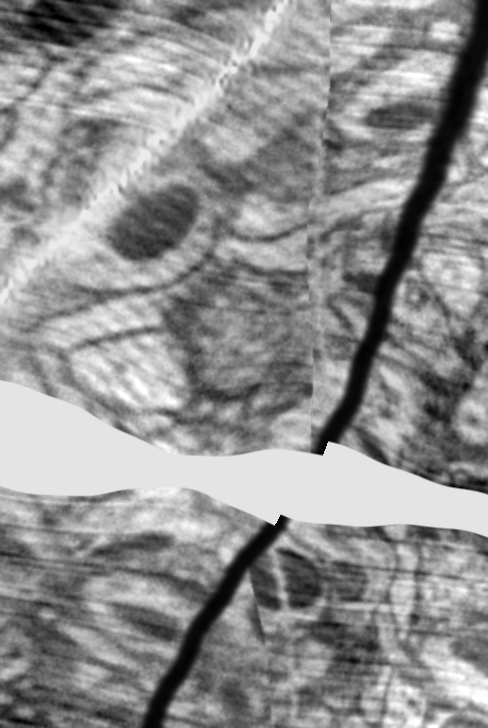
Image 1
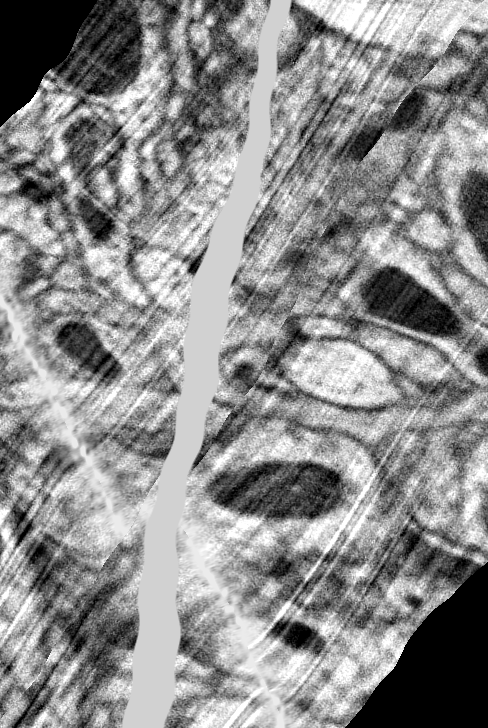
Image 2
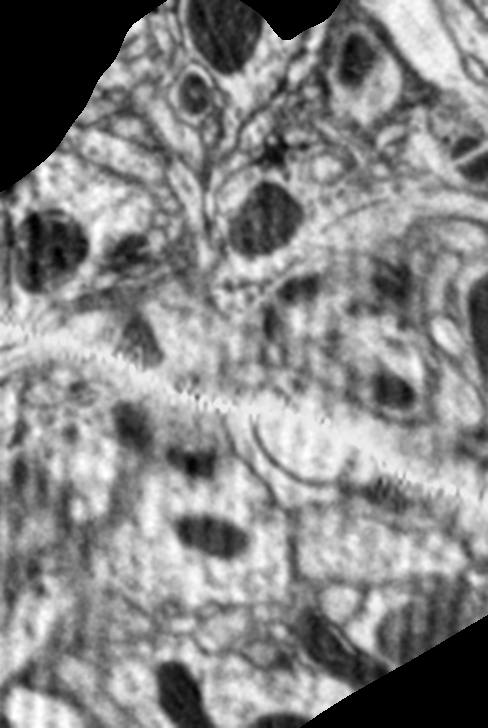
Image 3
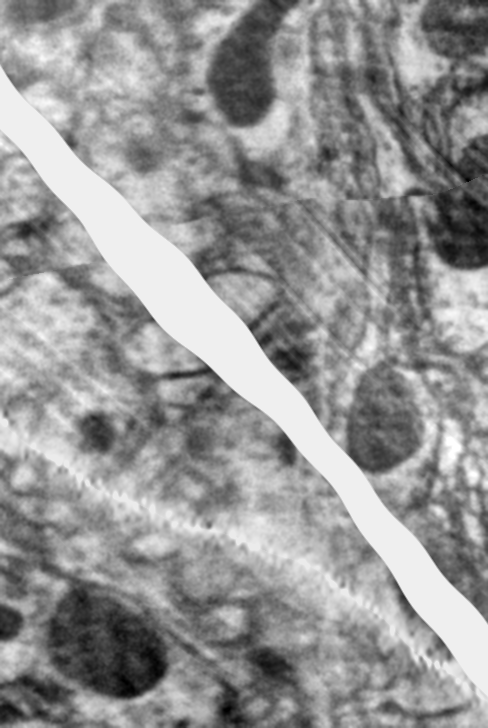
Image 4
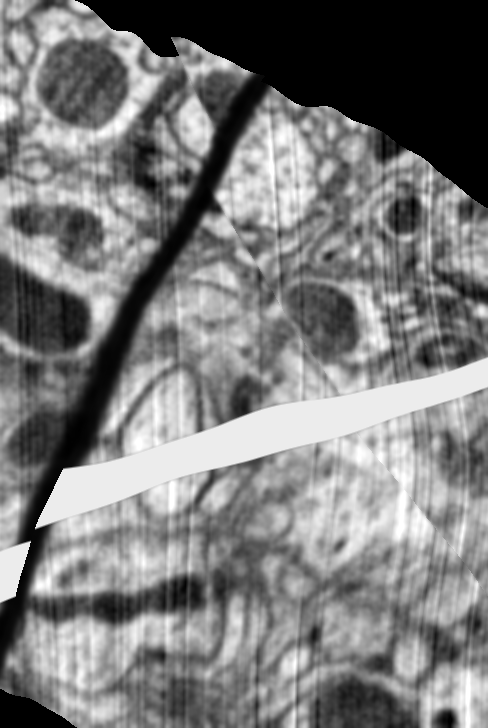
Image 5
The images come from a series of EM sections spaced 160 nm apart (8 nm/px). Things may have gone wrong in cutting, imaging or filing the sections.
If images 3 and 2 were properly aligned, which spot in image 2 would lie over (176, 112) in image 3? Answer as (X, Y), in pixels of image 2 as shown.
(67, 150)

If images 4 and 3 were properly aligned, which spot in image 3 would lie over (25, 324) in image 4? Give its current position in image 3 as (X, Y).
(360, 561)

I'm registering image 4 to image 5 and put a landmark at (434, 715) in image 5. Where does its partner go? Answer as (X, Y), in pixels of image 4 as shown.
(169, 684)

